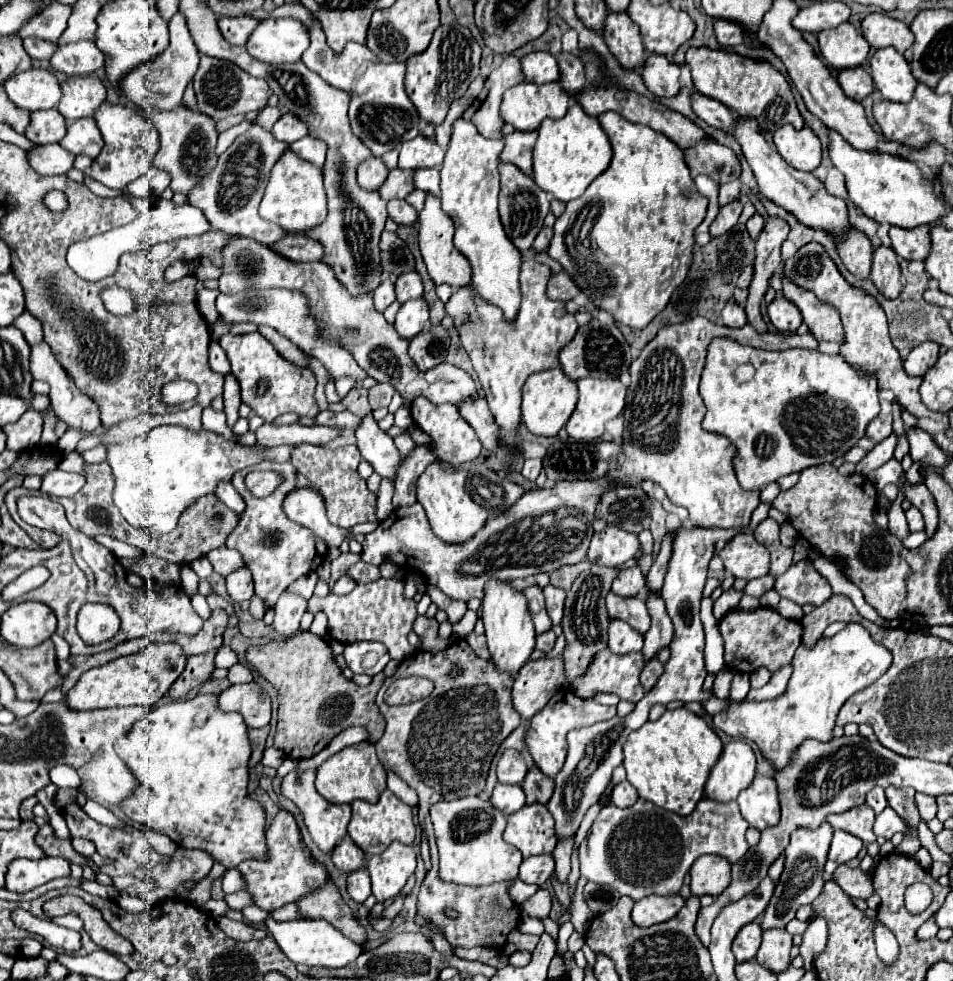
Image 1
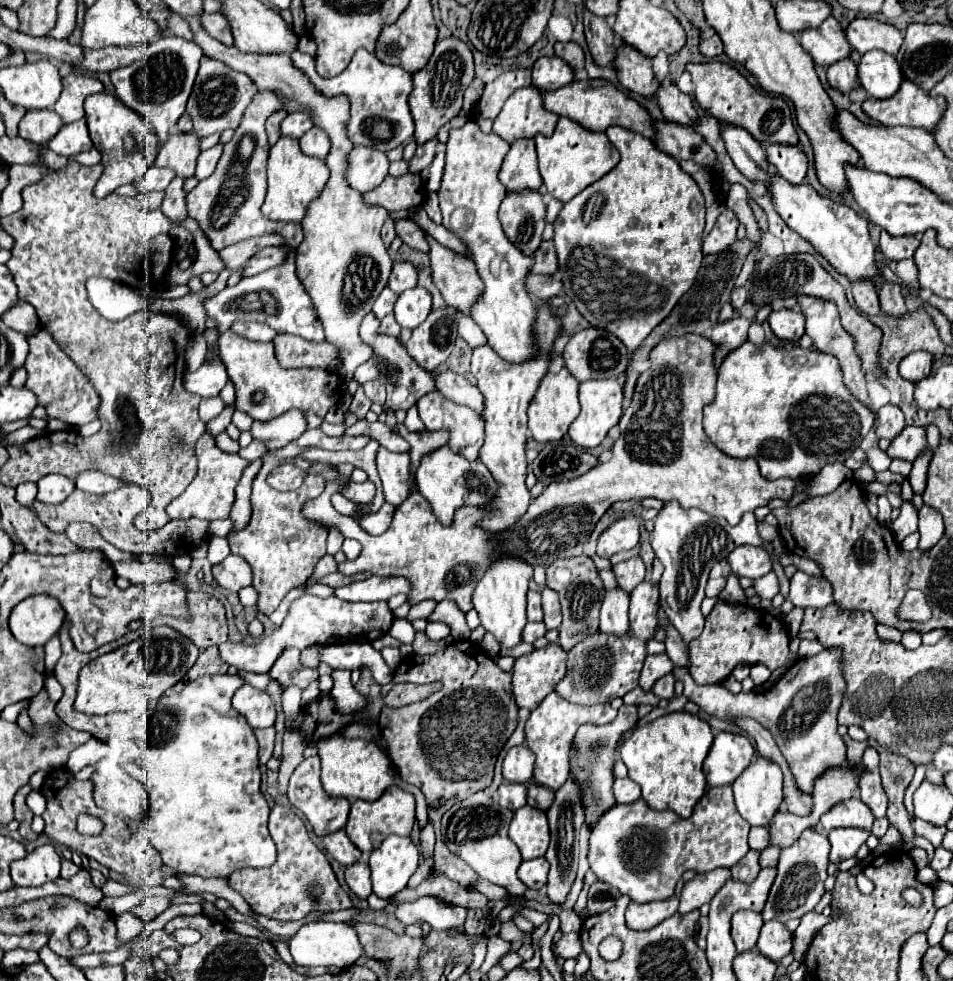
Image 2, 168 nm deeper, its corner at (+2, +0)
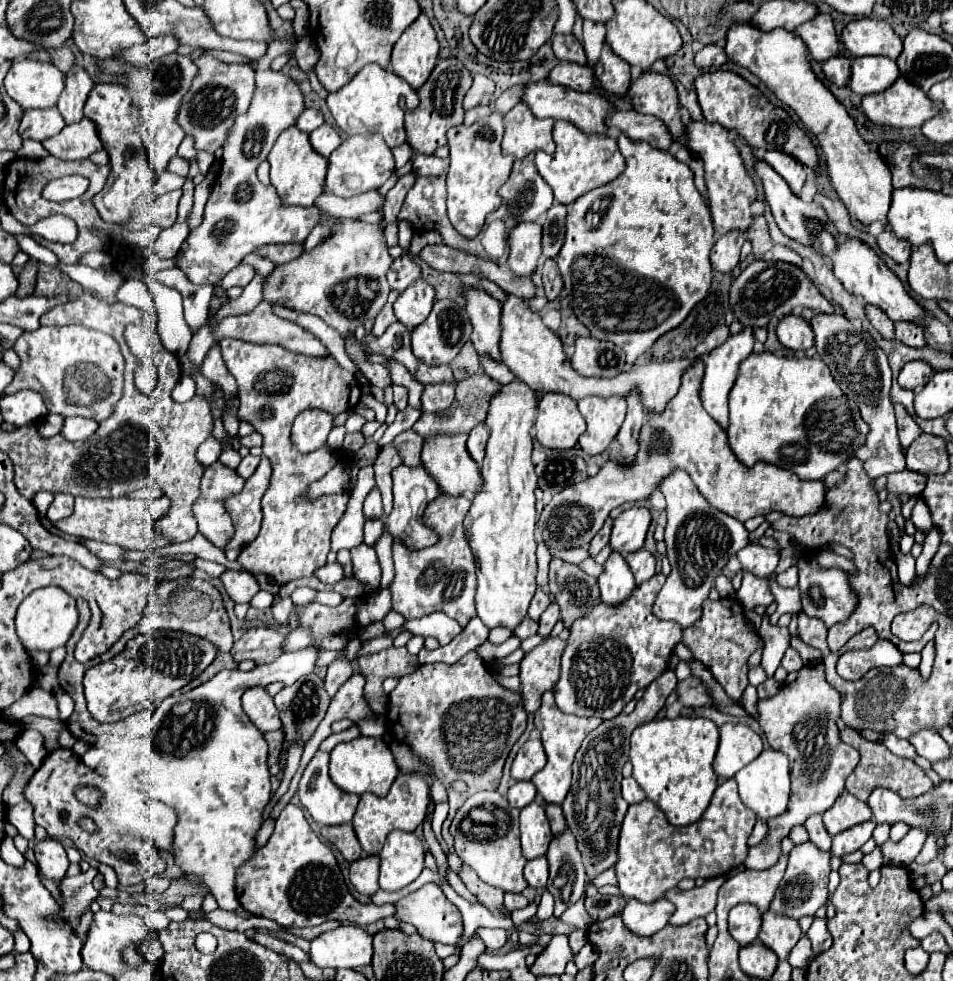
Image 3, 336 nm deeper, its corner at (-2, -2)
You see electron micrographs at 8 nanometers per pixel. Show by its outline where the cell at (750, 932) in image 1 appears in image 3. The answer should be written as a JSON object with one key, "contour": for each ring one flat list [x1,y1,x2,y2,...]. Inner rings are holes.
{"contour":[[738,904,730,910,728,916,730,934,732,938,738,940,740,946,748,946,758,938,760,924,762,924,762,914,752,904]]}

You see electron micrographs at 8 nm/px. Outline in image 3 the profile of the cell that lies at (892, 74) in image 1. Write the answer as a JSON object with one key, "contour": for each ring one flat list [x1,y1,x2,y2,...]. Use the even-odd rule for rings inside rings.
{"contour":[[864,56,852,62,852,76,850,88,860,94,878,94,888,90,900,78,900,70,896,68,894,60,886,56]]}

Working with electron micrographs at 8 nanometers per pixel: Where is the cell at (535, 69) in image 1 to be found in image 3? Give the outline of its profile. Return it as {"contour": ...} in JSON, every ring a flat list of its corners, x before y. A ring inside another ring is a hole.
{"contour":[[560,62,558,66,554,66,550,70,548,82,562,84,562,86,568,86,572,90,588,92,588,90,592,90,594,70,590,66,580,66,574,62]]}

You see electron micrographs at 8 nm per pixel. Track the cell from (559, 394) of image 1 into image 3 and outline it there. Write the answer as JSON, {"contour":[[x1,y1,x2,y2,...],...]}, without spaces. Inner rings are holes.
{"contour":[[546,392,538,402,536,440,554,450,568,450,586,430,586,422,576,408,576,400,558,392]]}

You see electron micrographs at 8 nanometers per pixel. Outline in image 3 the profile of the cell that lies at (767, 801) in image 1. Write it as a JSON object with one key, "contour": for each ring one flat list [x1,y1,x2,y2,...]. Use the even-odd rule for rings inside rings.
{"contour":[[764,750,756,760,744,766,734,780,738,782,738,792,746,808,750,808,760,820,768,822,770,818,782,814,788,806,790,796,790,774,788,774,788,758,778,750]]}

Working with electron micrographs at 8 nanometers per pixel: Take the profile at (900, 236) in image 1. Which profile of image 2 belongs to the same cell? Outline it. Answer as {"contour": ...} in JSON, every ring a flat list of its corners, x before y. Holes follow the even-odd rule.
{"contour":[[880,232,880,250,888,260,906,260,912,258,916,252,916,246,920,244,918,236,900,236,900,238,892,238,888,232]]}

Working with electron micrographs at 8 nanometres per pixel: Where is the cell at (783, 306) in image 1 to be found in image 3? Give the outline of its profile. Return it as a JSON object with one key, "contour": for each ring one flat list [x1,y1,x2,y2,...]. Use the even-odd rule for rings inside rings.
{"contour":[[784,316,776,326,776,334,778,340,790,350,806,350,814,344,814,332,810,328,810,322,806,322,802,316]]}

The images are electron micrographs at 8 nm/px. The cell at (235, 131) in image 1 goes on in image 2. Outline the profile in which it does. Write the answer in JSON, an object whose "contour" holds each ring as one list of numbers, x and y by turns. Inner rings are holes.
{"contour":[[216,144,198,156,198,166,196,166,196,178,198,180,204,180,214,172,220,154,222,154,222,144]]}

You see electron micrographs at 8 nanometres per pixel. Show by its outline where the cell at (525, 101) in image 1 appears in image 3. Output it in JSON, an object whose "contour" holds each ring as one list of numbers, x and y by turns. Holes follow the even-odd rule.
{"contour":[[518,102,510,112,504,114,504,138,502,152,512,154,514,158,524,158,530,152,544,150,554,152,552,140,554,120,540,120,524,108,524,102]]}

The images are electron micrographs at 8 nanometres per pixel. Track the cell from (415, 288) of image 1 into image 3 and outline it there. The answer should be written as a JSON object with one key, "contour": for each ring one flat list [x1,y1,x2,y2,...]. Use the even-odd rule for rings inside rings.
{"contour":[[408,254,396,258,392,268,388,270,388,284,398,292,404,292,404,288,414,284,418,278,420,278,420,266]]}

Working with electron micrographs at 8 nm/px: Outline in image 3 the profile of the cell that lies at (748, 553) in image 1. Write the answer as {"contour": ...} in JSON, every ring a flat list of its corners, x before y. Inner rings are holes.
{"contour":[[758,542,742,548,738,552,738,558,742,562,742,568,746,572,752,572,758,578,768,578,774,574,778,564,778,552,772,548,764,548]]}

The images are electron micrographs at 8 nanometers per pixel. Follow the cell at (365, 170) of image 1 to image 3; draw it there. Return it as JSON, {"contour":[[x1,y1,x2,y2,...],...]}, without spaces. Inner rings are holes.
{"contour":[[374,134,368,138,352,136,352,138,346,138,328,158,326,190,342,198,356,196,360,192,380,188,392,176,392,172,394,172,394,158,380,134]]}

